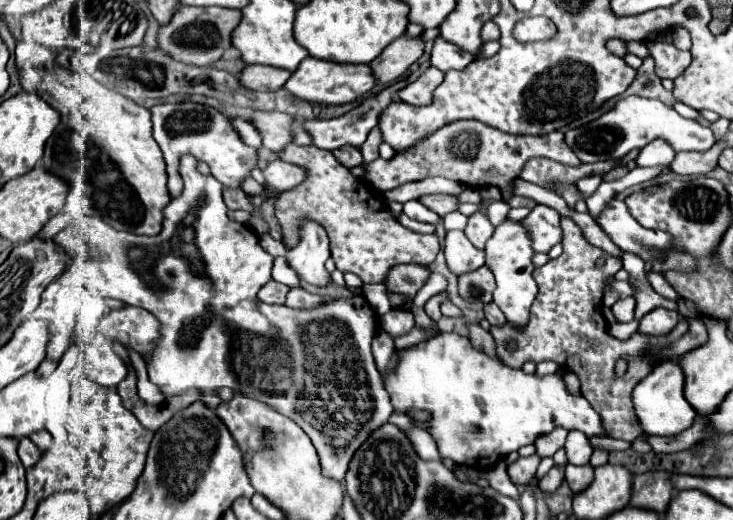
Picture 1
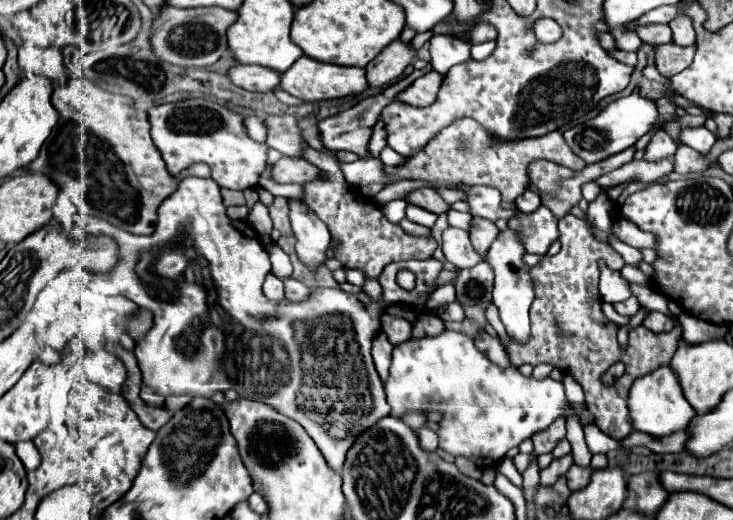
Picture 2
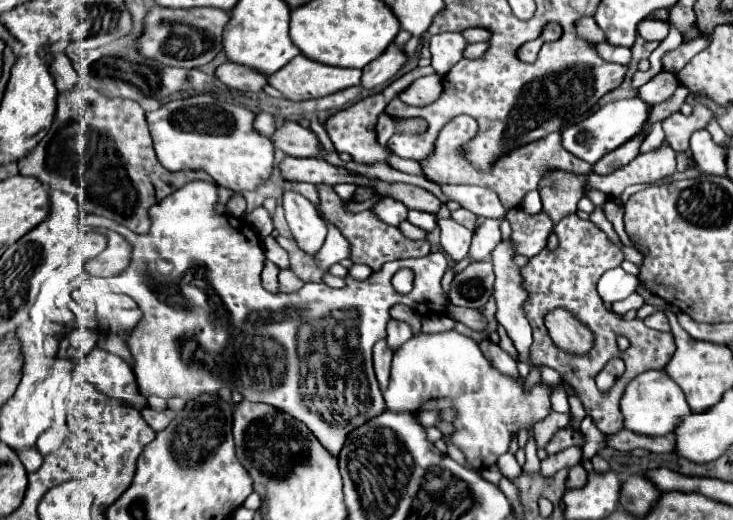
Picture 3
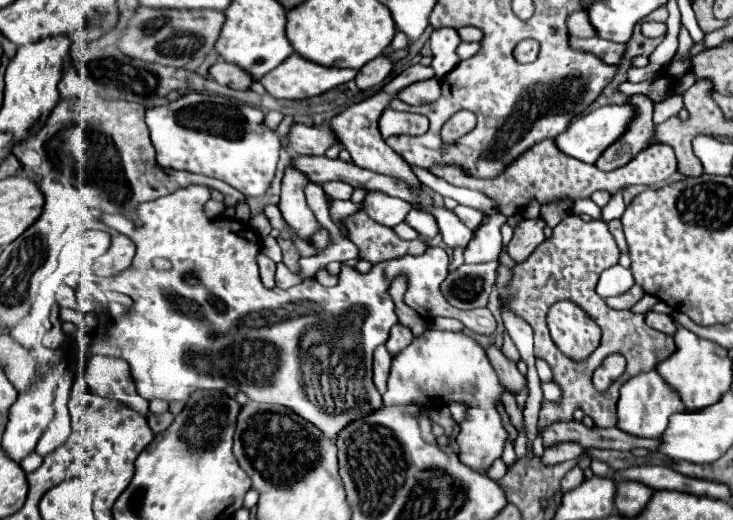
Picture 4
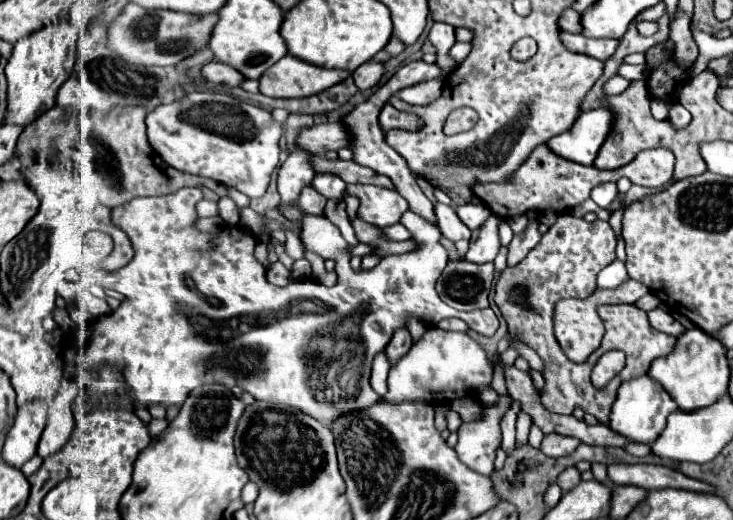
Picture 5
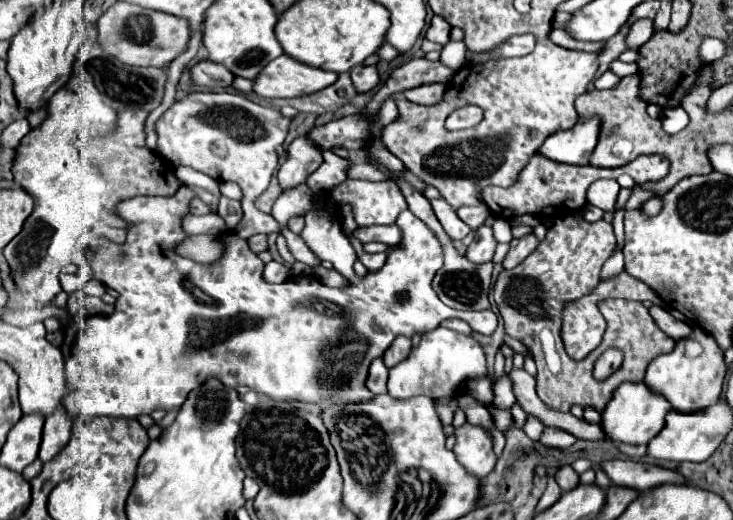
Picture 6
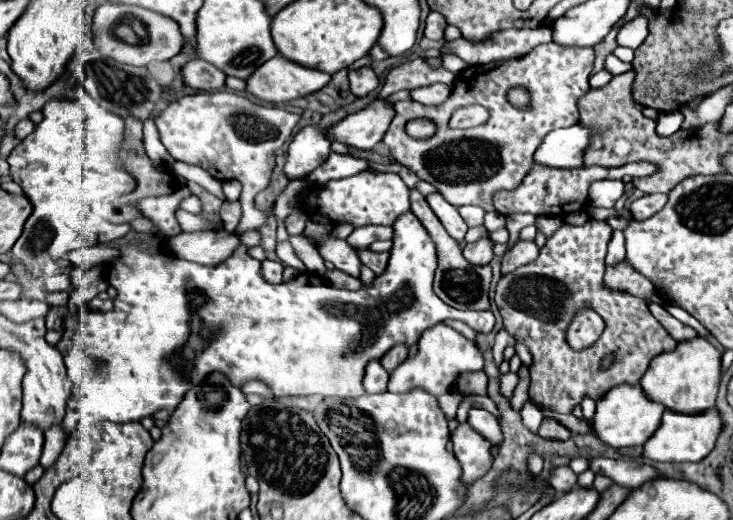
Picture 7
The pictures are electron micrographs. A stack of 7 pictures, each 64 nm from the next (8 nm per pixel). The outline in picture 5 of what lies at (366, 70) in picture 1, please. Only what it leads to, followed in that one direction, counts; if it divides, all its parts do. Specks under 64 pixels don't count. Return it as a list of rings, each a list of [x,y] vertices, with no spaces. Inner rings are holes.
[[[288,54],[282,60],[278,60],[278,64],[268,68],[268,72],[264,72],[264,76],[260,78],[260,92],[266,94],[266,96],[272,96],[272,98],[304,98],[304,96],[318,94],[318,92],[346,80],[350,74],[352,74],[350,70],[320,68],[320,66],[308,64],[308,62],[298,60],[296,56]]]

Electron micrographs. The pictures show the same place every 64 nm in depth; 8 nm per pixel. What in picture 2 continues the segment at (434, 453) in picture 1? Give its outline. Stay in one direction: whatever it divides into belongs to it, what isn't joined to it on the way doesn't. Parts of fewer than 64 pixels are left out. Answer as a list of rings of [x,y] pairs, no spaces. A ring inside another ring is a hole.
[[[418,428],[416,434],[418,434],[420,446],[422,446],[424,450],[436,452],[436,448],[438,448],[438,436],[436,436],[434,430],[430,430],[430,428]]]

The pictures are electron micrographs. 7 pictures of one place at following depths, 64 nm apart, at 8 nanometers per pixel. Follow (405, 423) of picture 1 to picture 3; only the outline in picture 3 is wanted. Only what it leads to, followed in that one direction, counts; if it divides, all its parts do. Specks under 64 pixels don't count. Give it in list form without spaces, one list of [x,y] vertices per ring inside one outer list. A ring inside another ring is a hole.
[[[419,410],[416,412],[416,417],[419,423],[425,428],[434,426],[436,423],[441,421],[439,412],[436,410]]]

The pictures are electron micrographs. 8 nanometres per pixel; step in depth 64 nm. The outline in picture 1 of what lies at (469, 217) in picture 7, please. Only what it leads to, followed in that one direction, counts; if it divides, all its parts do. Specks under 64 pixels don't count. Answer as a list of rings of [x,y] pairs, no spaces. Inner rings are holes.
[[[452,212],[452,214],[444,216],[442,222],[444,222],[444,228],[446,230],[464,230],[468,218],[464,214],[460,214],[460,212]]]

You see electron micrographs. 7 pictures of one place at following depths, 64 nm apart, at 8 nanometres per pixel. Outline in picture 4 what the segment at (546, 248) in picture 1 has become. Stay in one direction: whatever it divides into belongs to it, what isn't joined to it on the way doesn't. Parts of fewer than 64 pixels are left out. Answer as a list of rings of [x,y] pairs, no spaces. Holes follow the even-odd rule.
[[[540,216],[532,218],[532,220],[522,218],[514,226],[514,236],[512,236],[510,244],[506,246],[506,252],[510,254],[510,258],[514,262],[526,260],[544,242],[544,228],[546,228],[546,222]]]

